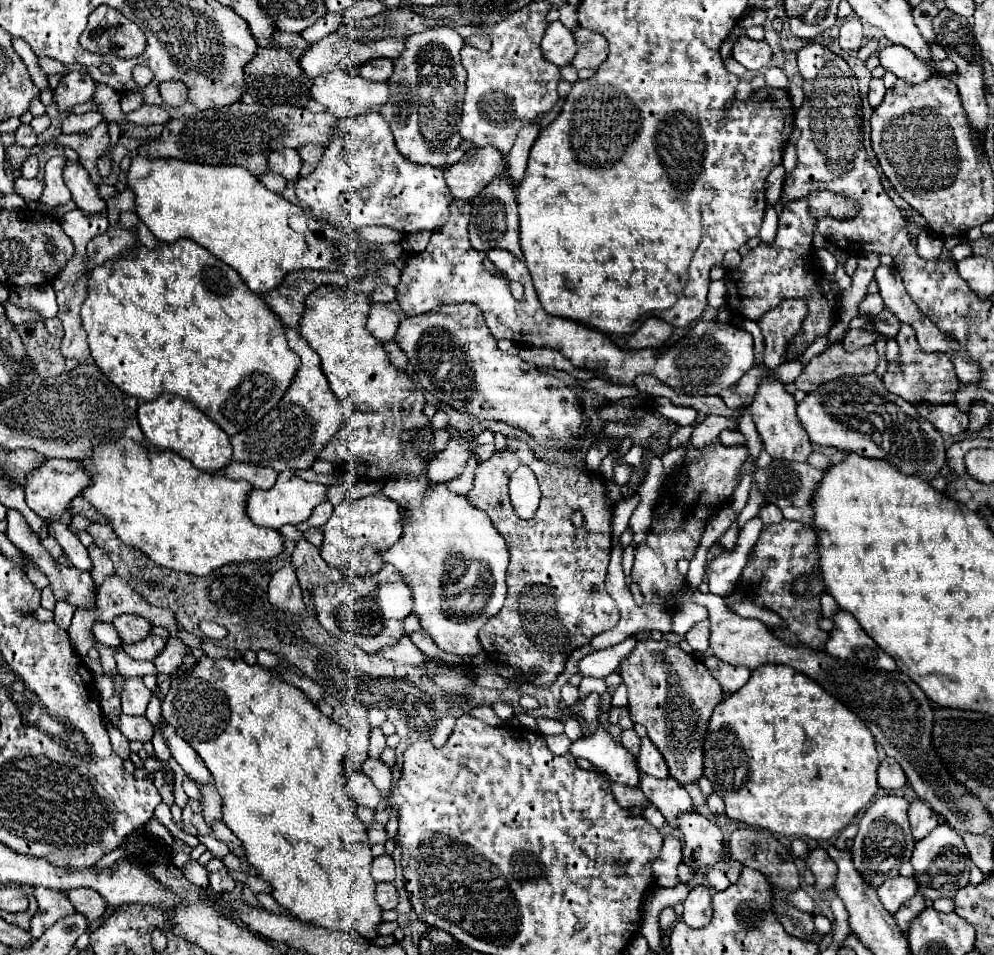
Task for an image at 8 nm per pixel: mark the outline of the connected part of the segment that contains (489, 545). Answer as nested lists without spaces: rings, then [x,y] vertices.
[[[426,471],[418,477],[388,481],[384,485],[384,493],[390,499],[396,499],[400,507],[406,505],[406,509],[410,509],[410,521],[404,523],[404,535],[386,553],[382,553],[382,557],[402,573],[406,585],[410,587],[414,601],[412,615],[420,619],[422,629],[442,651],[462,657],[476,657],[484,653],[478,631],[490,617],[494,617],[502,609],[506,599],[504,573],[508,567],[508,549],[502,535],[494,529],[486,513],[468,503],[466,495],[450,493],[444,483],[434,485],[434,489],[426,493]]]

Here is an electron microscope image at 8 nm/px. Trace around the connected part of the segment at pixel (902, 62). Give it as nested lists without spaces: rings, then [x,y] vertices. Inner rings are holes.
[[[888,45],[880,51],[880,65],[886,71],[892,71],[896,77],[904,79],[910,85],[922,83],[934,75],[936,69],[944,73],[954,73],[954,63],[936,61],[936,59],[918,59],[904,45]]]

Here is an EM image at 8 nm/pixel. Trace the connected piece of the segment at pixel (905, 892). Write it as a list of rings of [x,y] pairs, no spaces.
[[[894,877],[890,881],[886,881],[880,889],[878,889],[878,897],[882,901],[882,905],[886,907],[886,911],[890,911],[892,915],[914,895],[918,893],[918,883],[912,877]]]

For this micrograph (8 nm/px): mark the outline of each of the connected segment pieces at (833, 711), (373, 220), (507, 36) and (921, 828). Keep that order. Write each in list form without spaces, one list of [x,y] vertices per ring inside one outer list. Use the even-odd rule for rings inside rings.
[[[786,665],[754,669],[750,681],[738,693],[716,705],[704,739],[704,777],[712,783],[714,793],[722,797],[730,819],[816,841],[838,835],[872,801],[878,791],[878,763],[876,741],[868,727],[816,681],[786,669]]]
[[[364,113],[358,117],[340,119],[334,127],[332,137],[322,153],[318,167],[308,177],[298,177],[294,183],[296,197],[306,205],[316,217],[326,219],[340,229],[358,229],[366,225],[388,225],[396,231],[412,233],[420,229],[434,231],[448,221],[448,205],[452,201],[450,191],[442,179],[442,169],[434,165],[416,165],[398,153],[394,145],[392,131],[380,113]]]
[[[532,1],[526,9],[512,13],[506,21],[500,21],[498,25],[484,25],[492,41],[490,51],[478,51],[468,45],[462,47],[462,67],[468,73],[460,121],[462,141],[472,143],[474,147],[492,145],[500,153],[508,155],[518,129],[526,121],[540,121],[542,115],[558,101],[556,85],[560,81],[560,69],[546,61],[540,51],[548,9],[548,3]]]
[[[916,799],[916,801],[910,803],[908,817],[910,817],[910,827],[912,827],[912,837],[916,841],[922,839],[922,837],[926,837],[938,825],[936,811],[930,809],[930,805],[926,805],[920,799]]]

